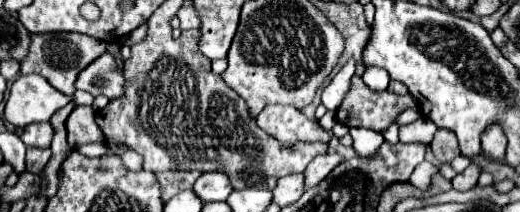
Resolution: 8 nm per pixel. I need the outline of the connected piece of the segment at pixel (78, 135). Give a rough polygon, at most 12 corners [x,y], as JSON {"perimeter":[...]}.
{"perimeter":[[75,107],[67,119],[71,149],[107,139],[95,123],[91,107]]}

